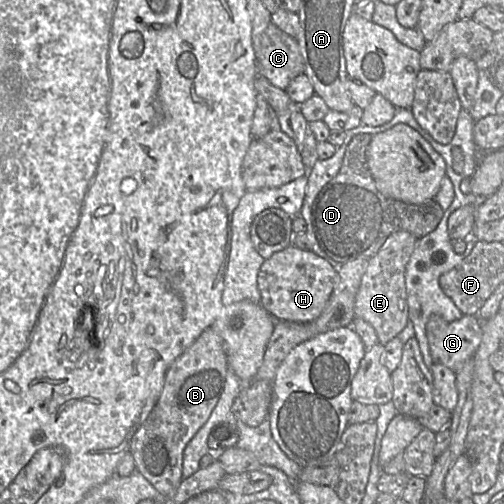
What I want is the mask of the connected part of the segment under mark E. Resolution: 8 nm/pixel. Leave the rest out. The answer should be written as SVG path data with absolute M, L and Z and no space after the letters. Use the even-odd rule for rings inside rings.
M409 232L392 234L381 249L368 259L355 297L355 317L371 324L383 346L397 337L409 322L405 273L417 240Z

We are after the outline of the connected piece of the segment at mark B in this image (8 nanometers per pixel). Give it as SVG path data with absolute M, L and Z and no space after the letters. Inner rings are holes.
M211 327L204 330L201 335L195 340L195 342L187 348L184 353L170 366L167 370L164 380L164 385L161 391L161 394L152 409L151 413L149 414L148 418L145 422L139 427L136 433L133 435L130 446L129 452L134 458L136 471L142 474L151 484L152 486L165 498L170 499L175 494L176 491L182 482L182 464L183 464L183 452L189 441L195 436L198 430L206 423L209 419L213 409L215 408L219 398L223 392L226 374L228 371L228 361L225 352L225 347L223 344L222 338L216 333L216 331Z

